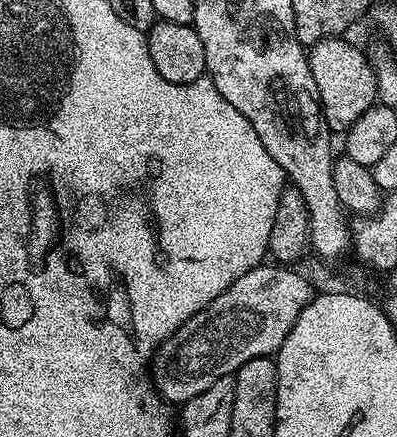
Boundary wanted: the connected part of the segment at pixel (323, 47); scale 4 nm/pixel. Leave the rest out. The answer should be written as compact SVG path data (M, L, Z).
M345 36L324 38L307 50L311 76L315 76L315 88L319 88L325 123L333 132L349 130L351 124L355 124L355 120L359 120L359 116L378 101L376 72L370 55L347 39Z

